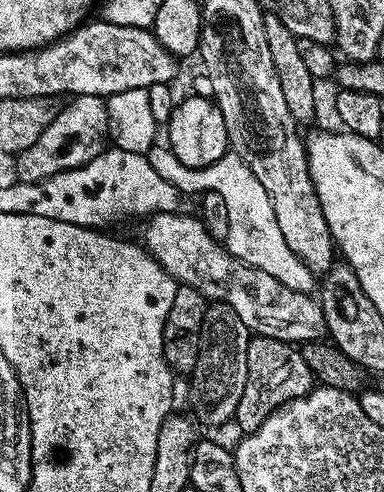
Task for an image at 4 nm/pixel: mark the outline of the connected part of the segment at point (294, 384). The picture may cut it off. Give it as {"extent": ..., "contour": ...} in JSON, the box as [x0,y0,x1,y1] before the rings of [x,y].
{"extent":[235,336,314,434],"contour":[[[250,336],[247,347],[247,387],[243,387],[243,396],[239,399],[235,425],[241,428],[242,434],[253,433],[274,409],[296,397],[302,397],[304,393],[310,393],[314,388],[311,367],[307,367],[300,348],[294,342]]]}

